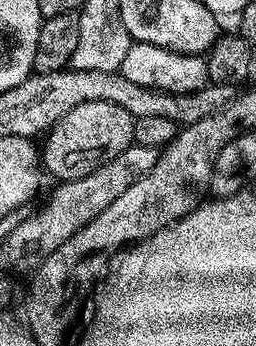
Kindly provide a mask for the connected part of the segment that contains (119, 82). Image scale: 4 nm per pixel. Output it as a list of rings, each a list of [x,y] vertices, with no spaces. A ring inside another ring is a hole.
[[[67,68],[62,70],[62,82],[66,82],[66,86],[70,86],[70,90],[74,90],[74,98],[106,98],[108,103],[116,104],[134,119],[156,116],[157,118],[168,119],[180,126],[213,118],[214,115],[223,113],[228,107],[231,107],[238,100],[236,98],[240,96],[239,88],[210,85],[205,91],[201,91],[191,98],[172,99],[151,93],[151,91],[144,91],[139,85],[131,83],[124,76],[120,76],[117,71]]]

